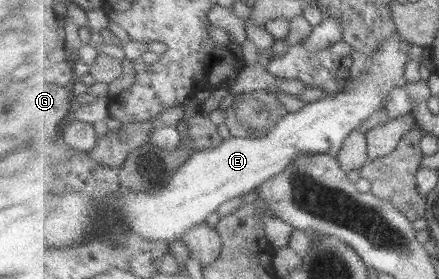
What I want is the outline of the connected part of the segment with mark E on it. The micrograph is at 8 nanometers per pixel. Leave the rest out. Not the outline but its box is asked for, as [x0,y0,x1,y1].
[116,32,412,242]

